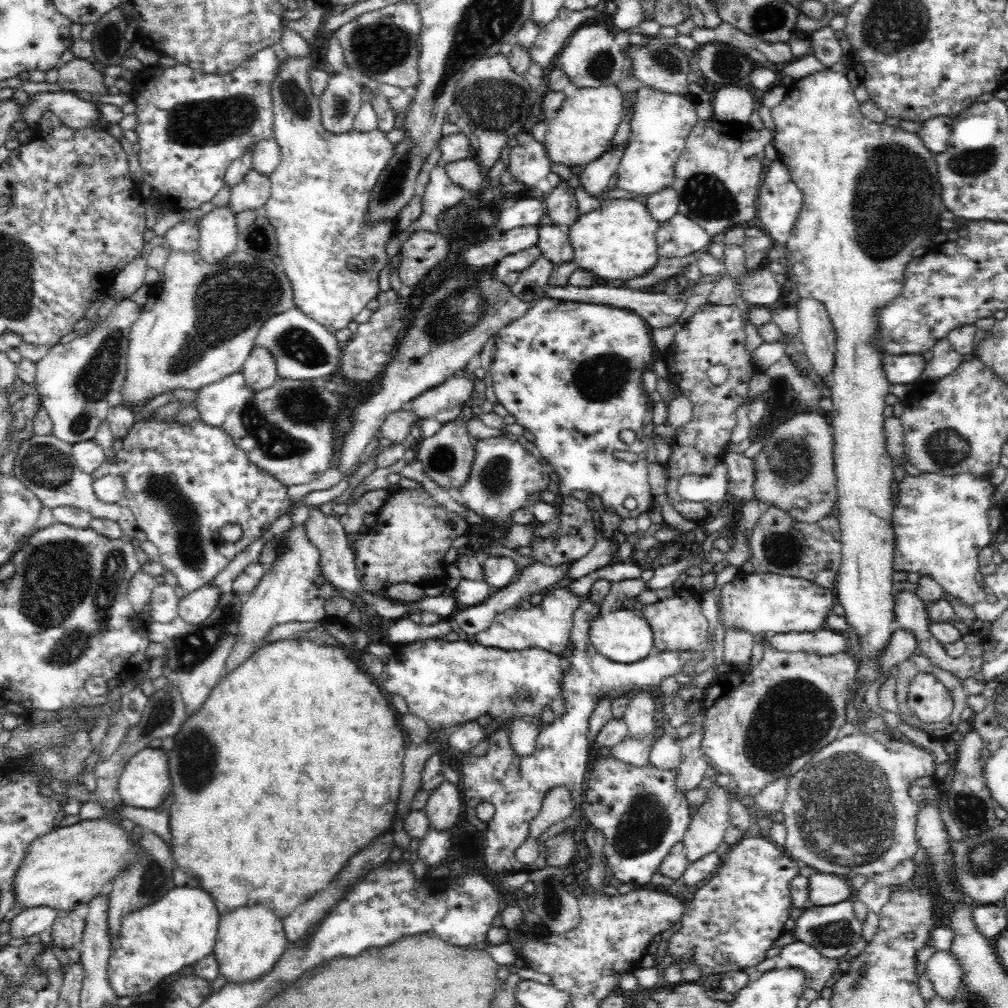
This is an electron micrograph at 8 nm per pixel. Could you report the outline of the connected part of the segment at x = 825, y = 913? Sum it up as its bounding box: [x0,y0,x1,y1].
[791,900,862,957]

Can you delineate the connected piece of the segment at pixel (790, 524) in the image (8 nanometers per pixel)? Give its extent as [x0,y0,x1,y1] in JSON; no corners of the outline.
[749,507,841,590]

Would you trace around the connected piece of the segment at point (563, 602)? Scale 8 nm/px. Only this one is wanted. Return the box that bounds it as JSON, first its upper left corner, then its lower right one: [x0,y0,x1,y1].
[469,587,586,655]

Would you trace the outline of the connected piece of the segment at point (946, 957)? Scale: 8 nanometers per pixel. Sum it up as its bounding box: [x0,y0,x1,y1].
[926,951,962,1001]

